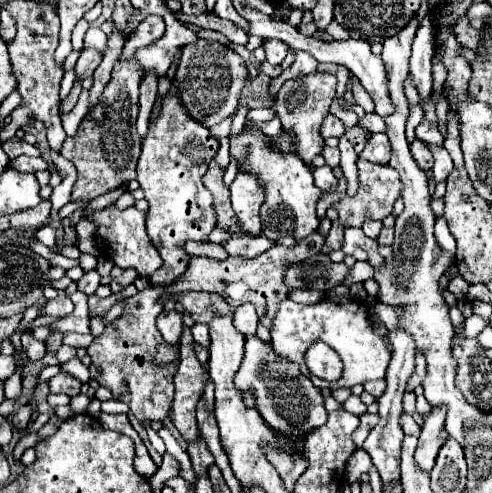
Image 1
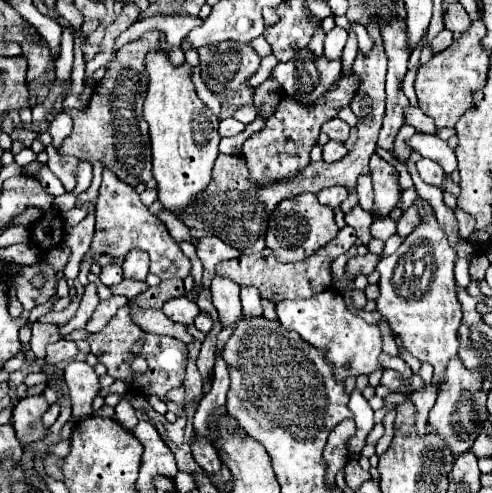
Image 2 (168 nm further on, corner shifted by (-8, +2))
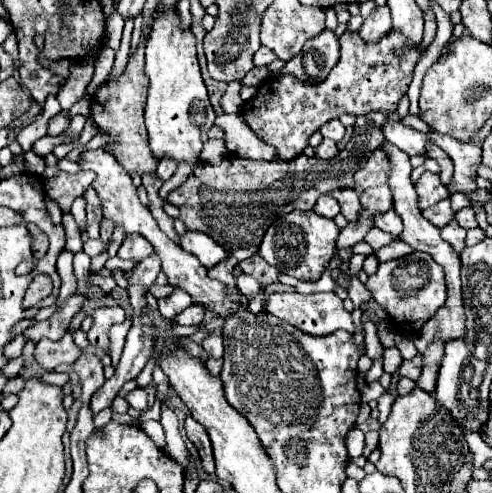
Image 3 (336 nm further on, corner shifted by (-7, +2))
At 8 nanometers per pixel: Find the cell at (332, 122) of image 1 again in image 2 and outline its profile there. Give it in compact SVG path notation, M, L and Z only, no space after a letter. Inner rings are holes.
M332 118L332 120L328 120L328 122L322 126L322 132L324 132L328 138L334 138L334 140L344 142L344 140L348 138L348 134L350 134L350 126L348 126L344 120L340 120L340 118Z

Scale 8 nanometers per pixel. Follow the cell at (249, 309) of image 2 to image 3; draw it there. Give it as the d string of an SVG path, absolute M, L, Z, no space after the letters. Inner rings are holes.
M239 274L237 276L237 288L239 288L239 292L243 294L243 296L247 296L247 298L253 298L253 296L257 296L259 294L259 282L255 282L255 278L251 278L249 274Z

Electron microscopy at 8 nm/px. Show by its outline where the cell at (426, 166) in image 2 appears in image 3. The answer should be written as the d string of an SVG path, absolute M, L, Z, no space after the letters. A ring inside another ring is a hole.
M425 172L417 184L415 184L415 190L417 190L417 196L419 196L419 210L427 210L431 206L435 206L439 200L443 198L449 198L449 192L447 188L441 184L439 176L437 174L431 174L431 172Z

